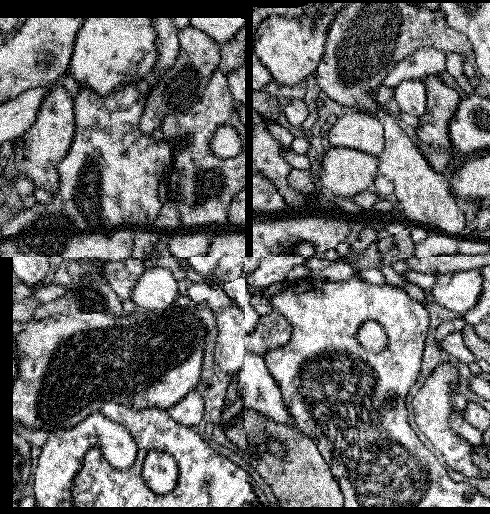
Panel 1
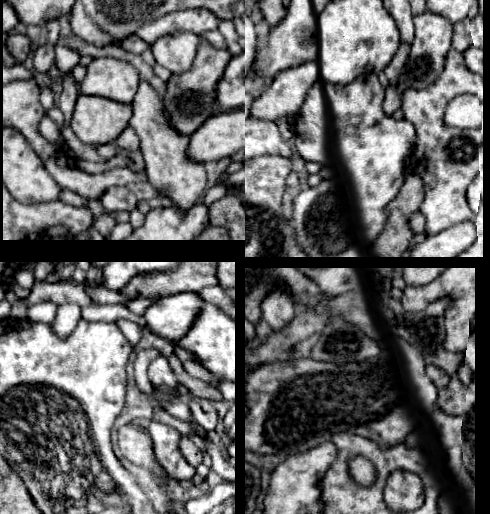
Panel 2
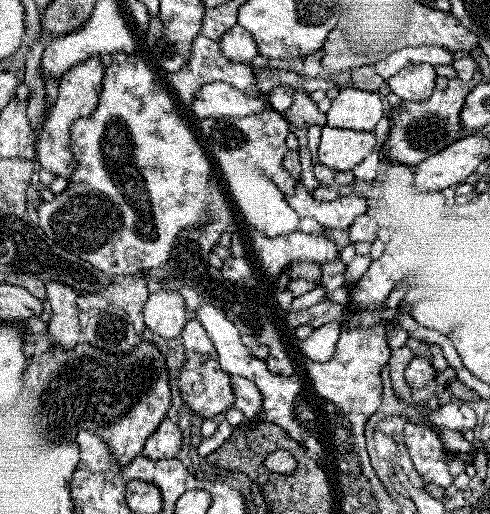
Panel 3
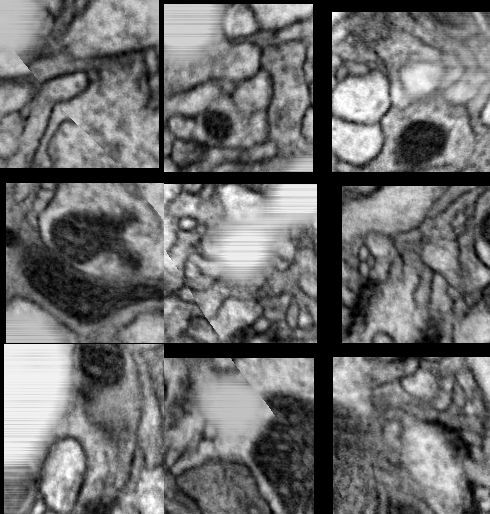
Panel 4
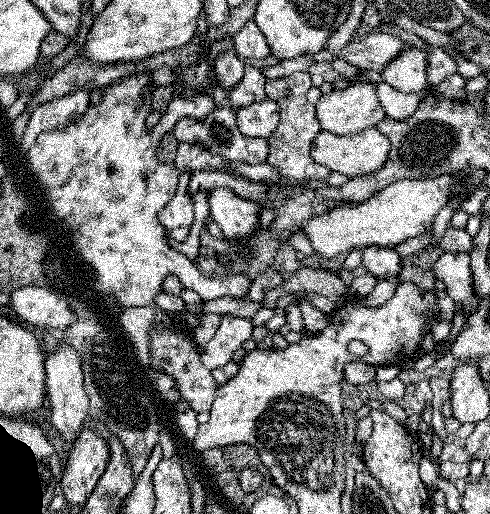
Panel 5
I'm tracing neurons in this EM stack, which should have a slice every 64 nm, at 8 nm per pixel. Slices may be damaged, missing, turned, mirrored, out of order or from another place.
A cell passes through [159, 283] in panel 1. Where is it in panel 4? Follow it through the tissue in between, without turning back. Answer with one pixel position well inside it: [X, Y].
[152, 335]

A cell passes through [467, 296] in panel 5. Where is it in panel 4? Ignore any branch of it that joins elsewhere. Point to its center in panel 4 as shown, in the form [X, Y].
[439, 256]

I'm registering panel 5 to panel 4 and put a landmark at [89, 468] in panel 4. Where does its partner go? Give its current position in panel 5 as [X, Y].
[106, 459]

